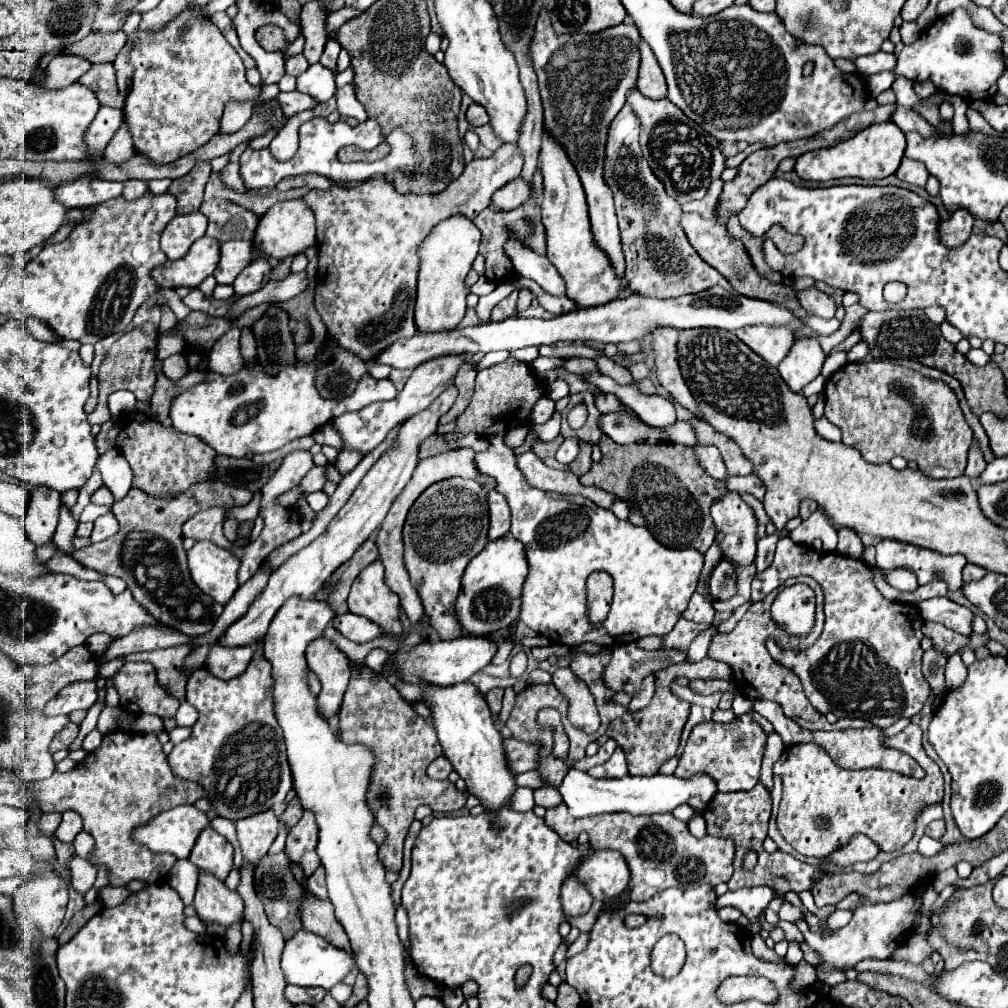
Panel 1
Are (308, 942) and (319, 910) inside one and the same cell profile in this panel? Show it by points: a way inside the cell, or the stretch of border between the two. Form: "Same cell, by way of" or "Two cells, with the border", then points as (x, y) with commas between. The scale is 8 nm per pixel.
Two cells, with the border (302, 928), (310, 933), (319, 935), (330, 945), (343, 950), (343, 952), (351, 952)

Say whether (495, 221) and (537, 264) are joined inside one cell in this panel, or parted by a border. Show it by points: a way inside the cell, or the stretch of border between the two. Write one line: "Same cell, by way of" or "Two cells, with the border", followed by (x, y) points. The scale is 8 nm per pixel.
Two cells, with the border (516, 275), (510, 258), (506, 257), (505, 254), (506, 241), (511, 236), (523, 241), (523, 244), (529, 245), (536, 253), (546, 254)

